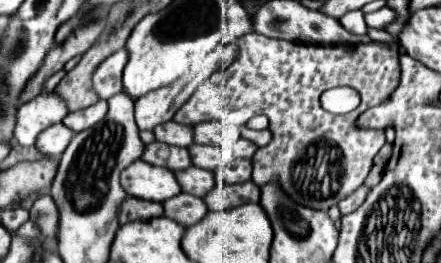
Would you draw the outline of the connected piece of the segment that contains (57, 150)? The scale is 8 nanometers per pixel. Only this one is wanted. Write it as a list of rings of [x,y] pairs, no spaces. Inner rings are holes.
[[[56,123],[48,129],[44,129],[38,137],[36,137],[36,149],[46,155],[46,157],[60,157],[64,153],[64,149],[68,147],[68,143],[72,141],[74,133],[64,127],[62,123]]]

